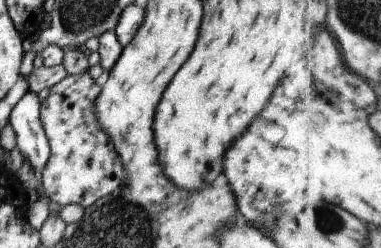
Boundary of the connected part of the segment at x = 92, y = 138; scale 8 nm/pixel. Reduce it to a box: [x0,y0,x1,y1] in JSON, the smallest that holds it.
[41,72,125,215]

